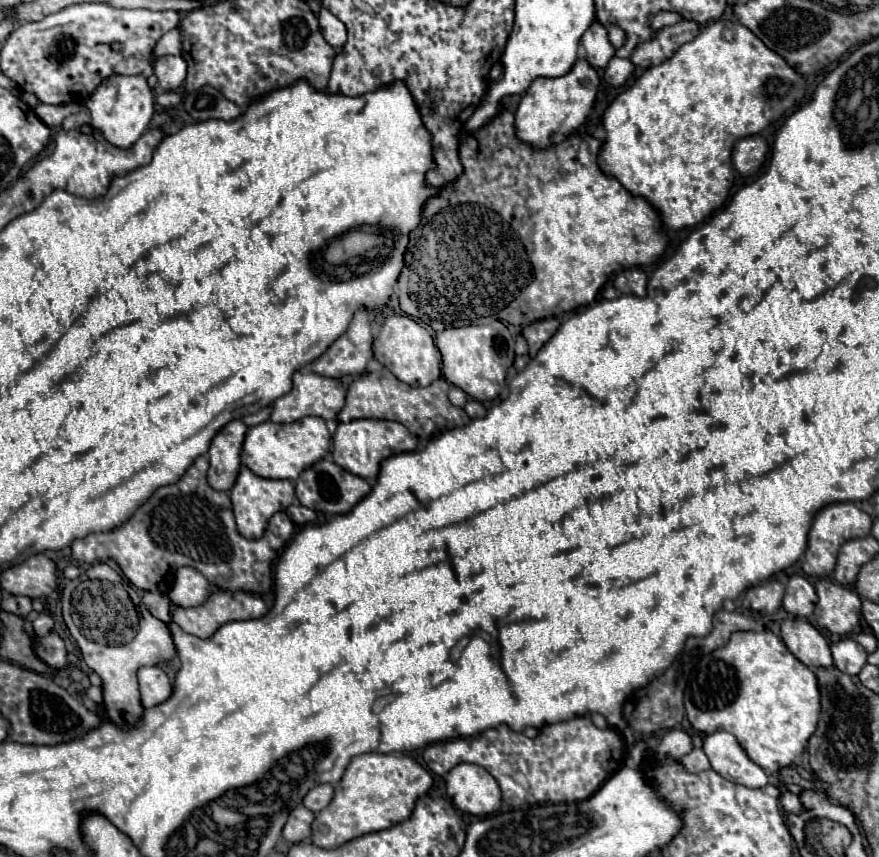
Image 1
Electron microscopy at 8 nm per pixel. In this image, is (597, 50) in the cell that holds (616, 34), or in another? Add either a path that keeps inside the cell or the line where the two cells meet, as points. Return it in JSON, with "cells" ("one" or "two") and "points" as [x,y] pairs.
{"cells":"two","points":[[605,26],[606,31],[608,31],[608,39],[617,50]]}

